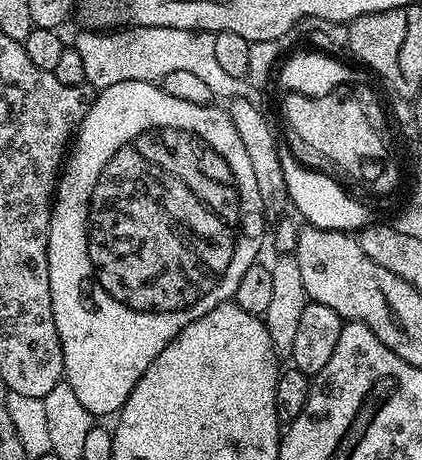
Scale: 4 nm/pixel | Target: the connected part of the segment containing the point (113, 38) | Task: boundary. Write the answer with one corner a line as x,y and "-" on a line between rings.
133,27
99,33
84,29
77,35
76,40
73,40
72,45
83,59
86,83
96,91
110,88
122,81
144,80
158,83
172,73
190,72
195,73
196,77
200,77
200,81
208,85
211,96
215,98
222,97
224,101
244,98
256,106
261,106
262,97
255,87
264,86
269,79
271,81
276,64
283,58
284,43
282,39
251,43
248,49
248,73
245,79
229,76
217,63
215,34
208,31

